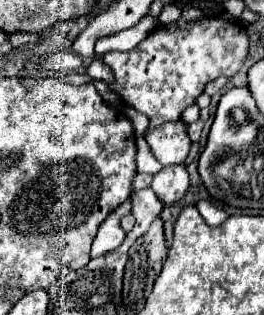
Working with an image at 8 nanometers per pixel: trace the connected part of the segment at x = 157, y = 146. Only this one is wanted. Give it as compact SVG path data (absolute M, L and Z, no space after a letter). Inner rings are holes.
M181 120L157 126L155 130L151 130L145 136L145 140L151 146L153 156L163 166L185 164L189 150L191 150L191 138L189 138L185 124Z

